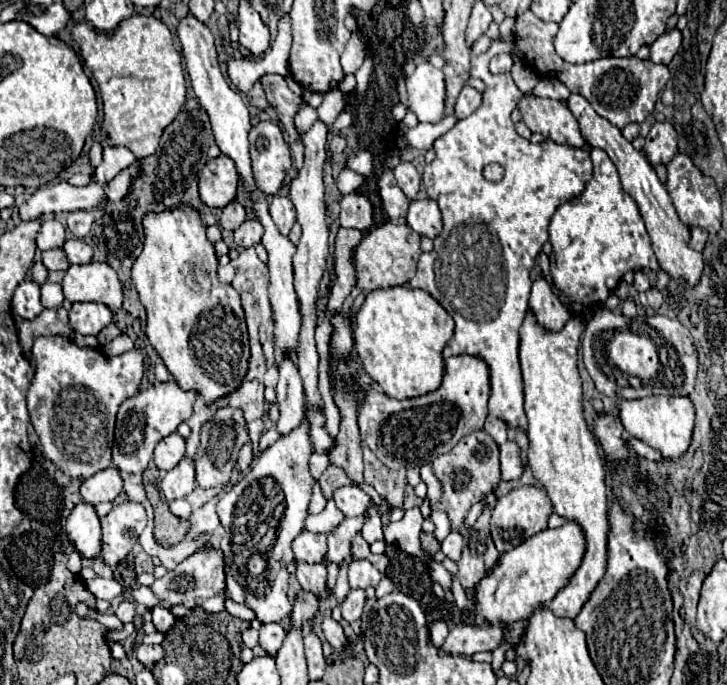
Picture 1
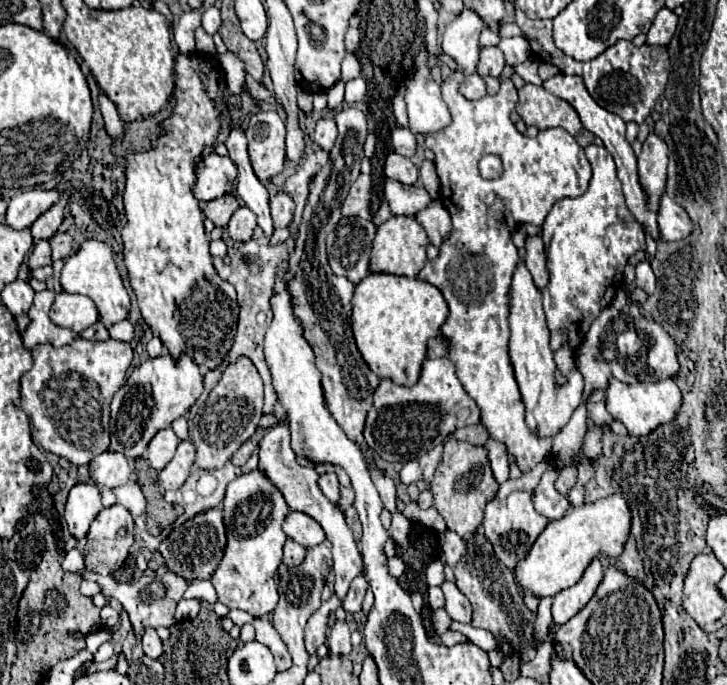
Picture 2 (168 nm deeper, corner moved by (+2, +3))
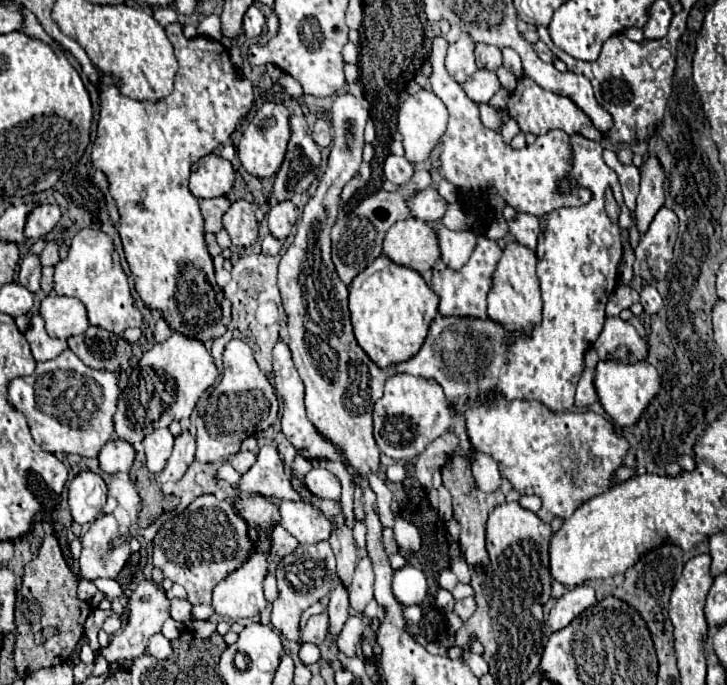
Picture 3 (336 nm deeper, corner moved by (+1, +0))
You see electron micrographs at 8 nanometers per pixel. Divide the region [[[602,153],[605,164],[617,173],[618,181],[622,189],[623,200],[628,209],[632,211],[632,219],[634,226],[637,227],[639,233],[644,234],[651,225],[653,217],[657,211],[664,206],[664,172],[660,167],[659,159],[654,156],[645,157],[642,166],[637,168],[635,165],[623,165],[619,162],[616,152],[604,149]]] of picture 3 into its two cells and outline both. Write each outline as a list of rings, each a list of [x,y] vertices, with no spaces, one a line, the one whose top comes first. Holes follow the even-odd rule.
[[[609,149],[604,150],[602,153],[603,161],[617,173],[626,207],[635,212],[636,197],[640,190],[640,169],[632,164],[621,164],[616,152],[613,153]]]
[[[654,156],[645,157],[640,167],[640,175],[640,190],[636,197],[632,219],[637,231],[644,234],[657,211],[664,206],[664,172],[659,159]]]

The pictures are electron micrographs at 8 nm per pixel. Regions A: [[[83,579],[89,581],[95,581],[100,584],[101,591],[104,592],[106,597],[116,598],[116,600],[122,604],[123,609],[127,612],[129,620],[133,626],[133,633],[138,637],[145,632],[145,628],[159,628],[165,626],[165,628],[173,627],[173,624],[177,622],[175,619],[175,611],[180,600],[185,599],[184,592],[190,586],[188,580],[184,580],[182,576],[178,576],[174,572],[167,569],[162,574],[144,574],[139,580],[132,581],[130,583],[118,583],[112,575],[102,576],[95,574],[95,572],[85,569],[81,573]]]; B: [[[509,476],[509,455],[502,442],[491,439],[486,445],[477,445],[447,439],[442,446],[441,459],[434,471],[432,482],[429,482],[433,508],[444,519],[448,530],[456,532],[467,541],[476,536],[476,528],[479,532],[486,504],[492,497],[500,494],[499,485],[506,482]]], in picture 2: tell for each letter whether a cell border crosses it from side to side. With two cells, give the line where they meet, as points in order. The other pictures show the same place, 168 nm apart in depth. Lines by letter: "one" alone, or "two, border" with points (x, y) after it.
A: one
B: two, border (485, 445), (490, 471), (498, 485)

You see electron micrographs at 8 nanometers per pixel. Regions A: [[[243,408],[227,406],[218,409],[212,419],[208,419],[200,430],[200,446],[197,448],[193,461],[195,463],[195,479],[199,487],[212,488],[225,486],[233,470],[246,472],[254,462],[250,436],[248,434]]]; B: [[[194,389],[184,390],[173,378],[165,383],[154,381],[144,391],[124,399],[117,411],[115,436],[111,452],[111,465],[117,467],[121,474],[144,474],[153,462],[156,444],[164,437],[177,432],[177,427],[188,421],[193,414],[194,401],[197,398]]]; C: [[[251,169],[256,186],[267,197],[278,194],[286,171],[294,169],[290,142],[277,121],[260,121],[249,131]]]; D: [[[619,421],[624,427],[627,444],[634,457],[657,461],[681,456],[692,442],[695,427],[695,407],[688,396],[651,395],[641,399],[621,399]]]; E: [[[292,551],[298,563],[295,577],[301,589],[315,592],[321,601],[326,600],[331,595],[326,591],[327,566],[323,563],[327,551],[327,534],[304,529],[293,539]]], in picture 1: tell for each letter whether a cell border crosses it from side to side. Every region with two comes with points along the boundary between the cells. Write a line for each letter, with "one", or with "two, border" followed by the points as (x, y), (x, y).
A: two, border (249, 442), (238, 452), (233, 466), (234, 469)
B: one
C: one
D: two, border (626, 437), (633, 436), (639, 438), (663, 457)
E: two, border (296, 560), (309, 562), (322, 562)

